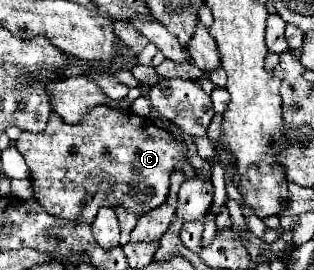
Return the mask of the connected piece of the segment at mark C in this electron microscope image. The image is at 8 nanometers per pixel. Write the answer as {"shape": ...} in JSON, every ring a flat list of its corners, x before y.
{"shape":[[94,108,86,120,78,126,68,126,56,112,50,114,48,124,42,132,20,132,16,140,16,148,24,156,30,168,30,182,34,188,34,198,38,204,52,216,78,220,90,224,102,206,122,204,134,214,142,216,148,210,160,206,168,196,168,176,174,168,180,168,186,176,194,172,194,168,184,158,184,148,176,142,172,134,154,126,150,118,136,116,130,110,114,110,114,108]]}

